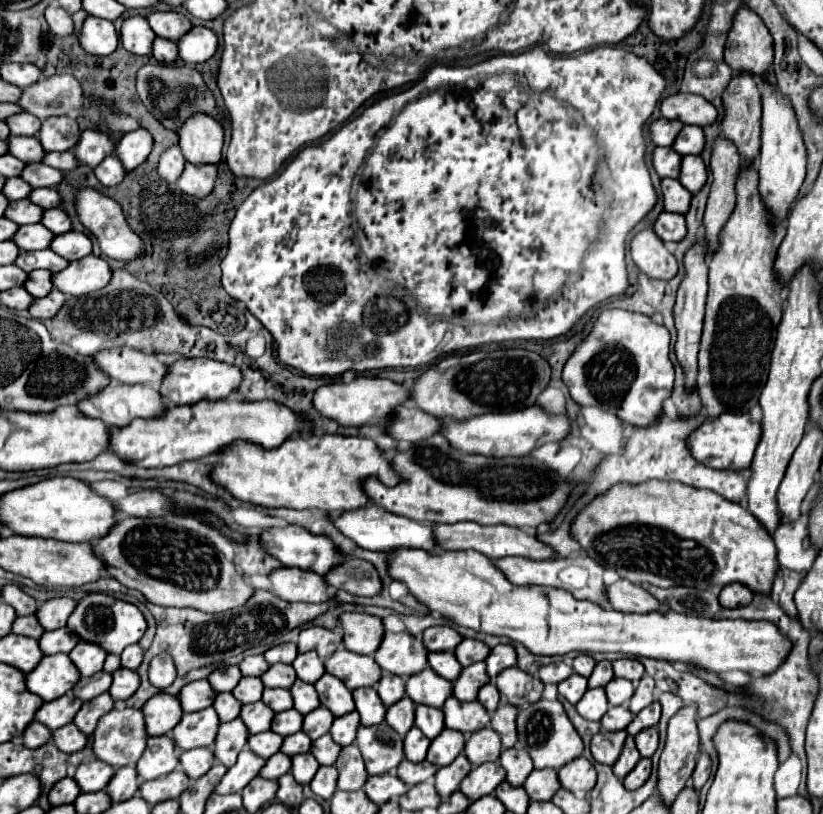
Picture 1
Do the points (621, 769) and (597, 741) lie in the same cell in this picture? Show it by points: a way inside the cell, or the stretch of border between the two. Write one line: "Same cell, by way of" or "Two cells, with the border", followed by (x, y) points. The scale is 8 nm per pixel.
Two cells, with the border (612, 766), (618, 761), (618, 758), (622, 753), (624, 744), (626, 743), (626, 740), (628, 739), (629, 735)

